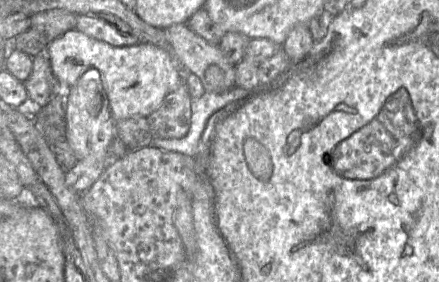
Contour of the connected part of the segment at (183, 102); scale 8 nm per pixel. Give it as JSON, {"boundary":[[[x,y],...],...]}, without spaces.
{"boundary":[[[185,82],[167,94],[159,107],[146,117],[153,137],[165,139],[184,137],[190,128],[191,101]]]}

